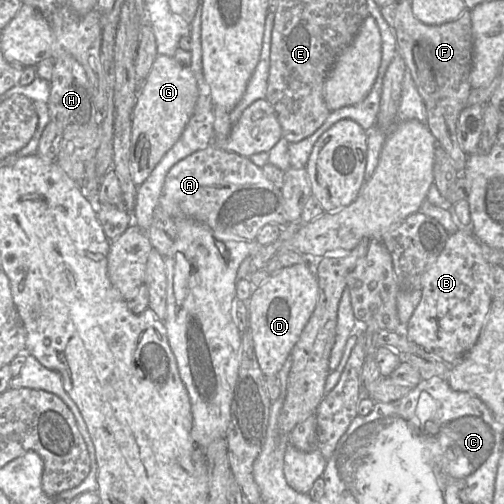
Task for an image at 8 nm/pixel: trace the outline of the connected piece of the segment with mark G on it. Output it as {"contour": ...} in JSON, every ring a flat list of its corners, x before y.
{"contour":[[157,55,148,76,139,87,131,116,129,167,137,187,146,181,178,141,194,112,197,99,197,82,190,67,181,65,173,57]]}

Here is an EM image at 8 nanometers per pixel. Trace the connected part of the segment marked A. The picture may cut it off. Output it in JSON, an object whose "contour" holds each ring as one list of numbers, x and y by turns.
{"contour":[[215,145,195,152,170,169,165,178,159,206,173,219,191,218,206,225,220,240,254,241,262,227,267,224,280,227,287,225,281,189,269,181,262,168,249,158,224,151]]}

